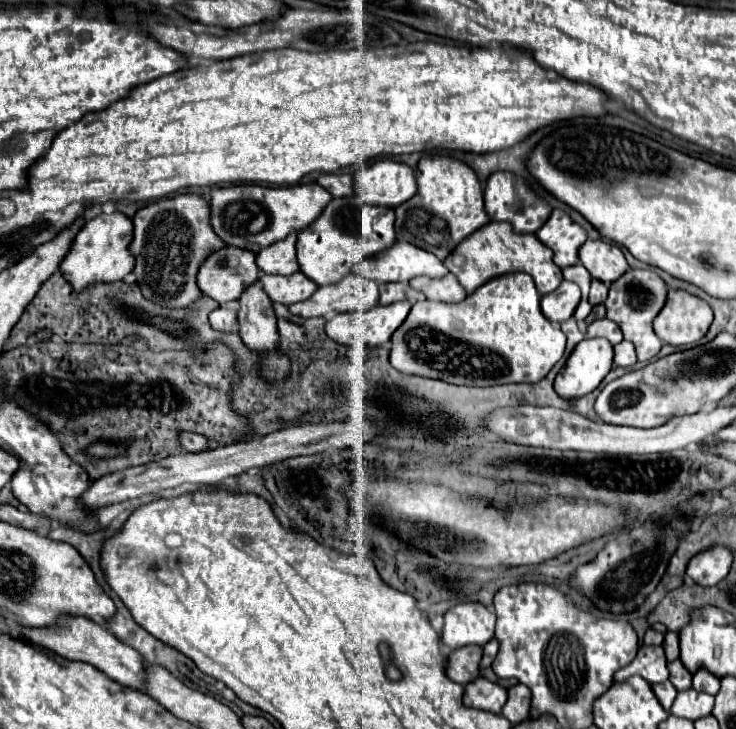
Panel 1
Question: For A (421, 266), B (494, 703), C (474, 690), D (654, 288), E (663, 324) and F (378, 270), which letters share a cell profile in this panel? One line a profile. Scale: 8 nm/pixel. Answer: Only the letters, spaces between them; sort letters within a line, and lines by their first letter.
A F
B C
D
E

